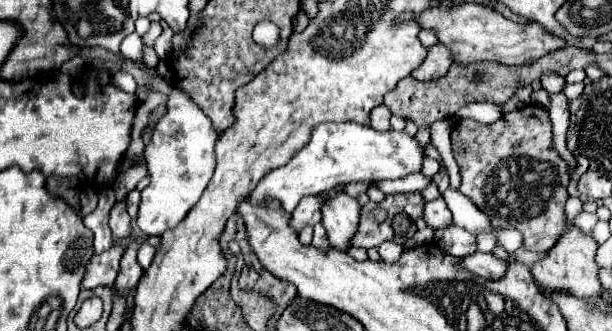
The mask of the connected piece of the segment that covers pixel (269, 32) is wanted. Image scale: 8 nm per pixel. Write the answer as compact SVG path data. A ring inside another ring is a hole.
M259 22L253 32L253 40L265 48L273 46L279 40L279 28L271 22Z

